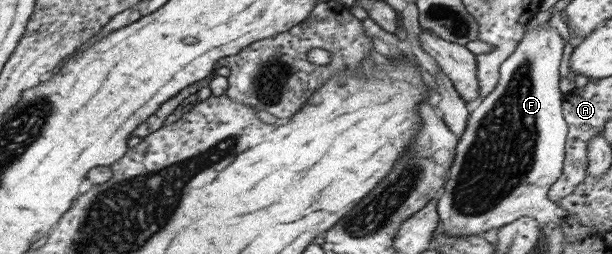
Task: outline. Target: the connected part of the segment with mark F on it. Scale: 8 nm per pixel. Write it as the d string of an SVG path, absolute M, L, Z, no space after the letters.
M541 23L537 25L534 29L526 31L525 34L520 39L520 42L516 44L514 52L504 60L499 67L498 81L494 86L494 89L485 95L480 101L480 104L468 114L466 125L464 131L457 138L455 145L454 159L452 160L452 165L448 170L444 186L440 190L437 200L437 218L438 222L442 224L442 231L447 236L467 236L467 235L480 235L488 229L499 228L519 217L531 217L535 219L540 226L545 225L545 223L558 223L564 217L563 209L558 205L558 203L551 202L547 198L549 188L552 186L557 178L560 177L561 169L563 166L563 159L566 150L565 139L567 136L567 125L564 121L562 115L561 103L563 102L563 93L558 90L558 81L560 73L558 72L558 67L560 67L560 59L562 57L563 47L565 46L564 40L558 36L558 32L548 24Z

